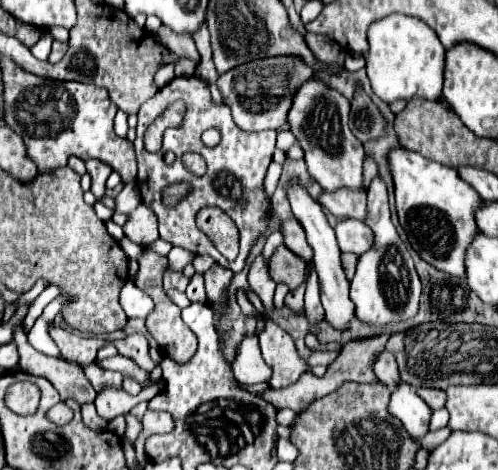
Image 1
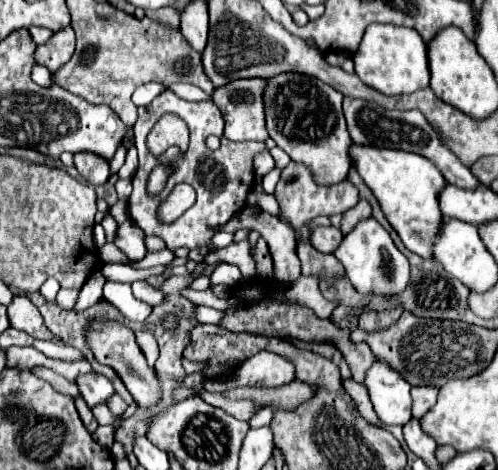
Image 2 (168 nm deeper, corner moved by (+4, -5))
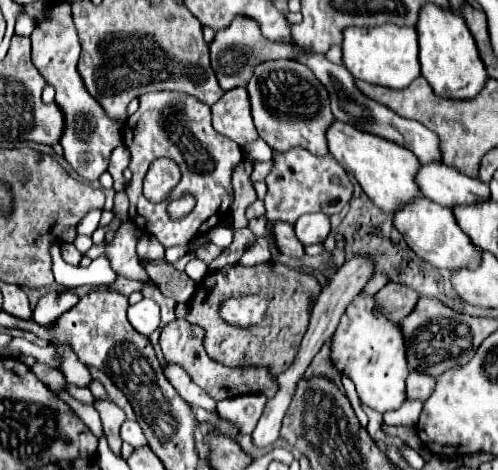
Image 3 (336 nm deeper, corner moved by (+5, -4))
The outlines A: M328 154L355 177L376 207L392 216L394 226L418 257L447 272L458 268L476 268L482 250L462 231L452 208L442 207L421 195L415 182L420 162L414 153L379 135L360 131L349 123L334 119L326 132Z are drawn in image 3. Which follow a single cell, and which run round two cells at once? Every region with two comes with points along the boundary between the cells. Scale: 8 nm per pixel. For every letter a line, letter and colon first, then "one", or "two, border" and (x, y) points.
A: two, border (420, 195), (402, 204), (392, 215)

